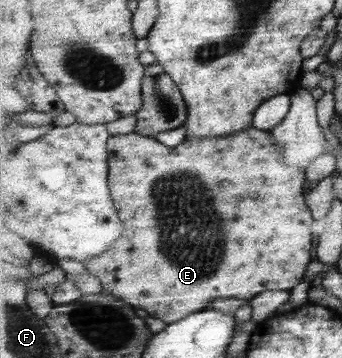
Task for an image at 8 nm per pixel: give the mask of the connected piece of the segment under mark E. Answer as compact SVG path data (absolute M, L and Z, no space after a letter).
M247 129L228 137L204 138L195 142L185 141L174 148L161 144L155 138L147 138L133 132L122 136L111 136L108 140L108 150L111 153L109 166L112 199L114 199L116 211L119 212L127 228L124 231L124 237L120 237L110 250L85 263L88 273L104 284L104 291L108 294L114 294L118 300L128 302L136 309L145 310L149 316L172 324L212 306L220 298L230 297L250 301L266 290L290 291L304 280L304 272L312 260L314 238L310 228L315 219L307 204L306 172L302 167L292 168L284 163L284 153L282 153L284 147L279 146L268 132Z

